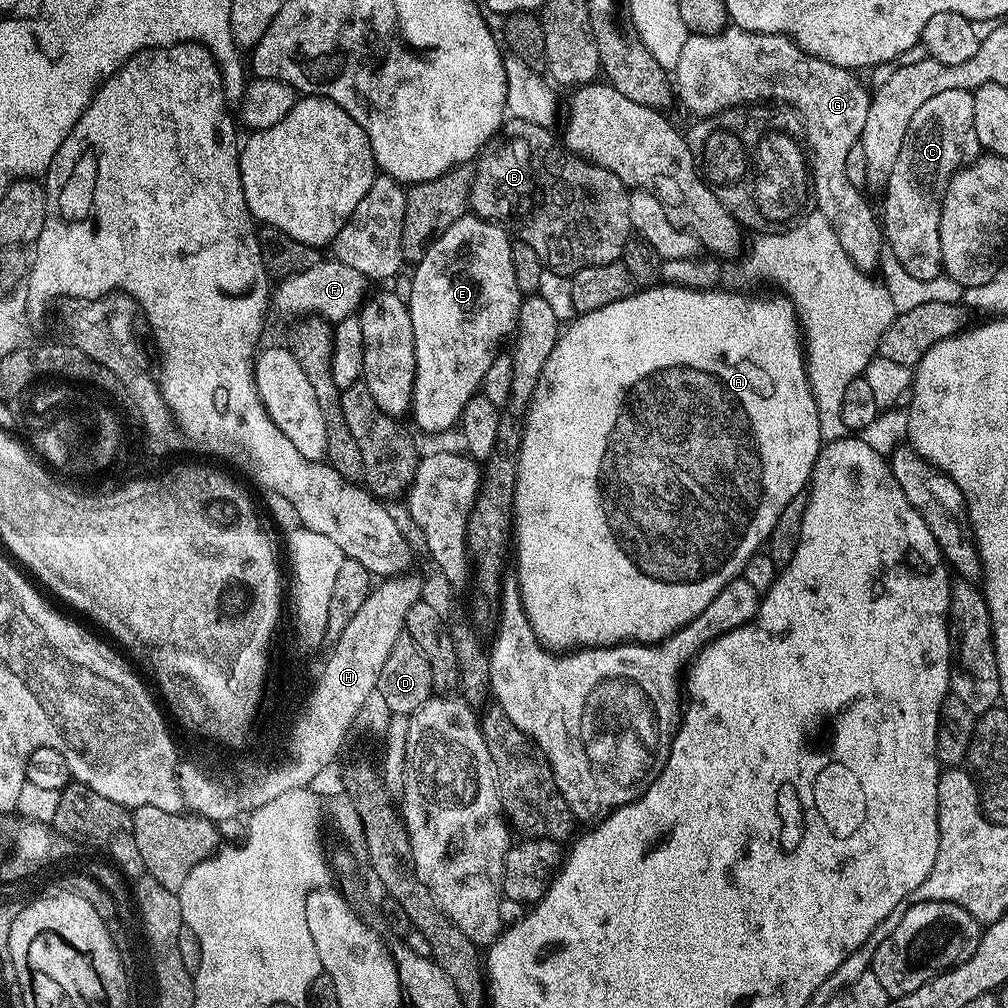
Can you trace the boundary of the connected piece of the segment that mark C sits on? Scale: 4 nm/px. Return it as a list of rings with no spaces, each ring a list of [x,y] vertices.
[[[946,90],[943,94],[934,94],[934,98],[926,98],[922,106],[918,106],[914,118],[910,118],[910,126],[906,129],[906,138],[902,138],[902,150],[898,150],[898,158],[892,163],[888,175],[888,183],[883,185],[884,216],[882,212],[882,236],[886,241],[887,251],[898,258],[902,270],[914,278],[934,278],[942,272],[942,242],[940,241],[940,196],[938,190],[943,189],[961,167],[965,159],[964,147],[974,136],[974,98],[972,92],[966,90]]]

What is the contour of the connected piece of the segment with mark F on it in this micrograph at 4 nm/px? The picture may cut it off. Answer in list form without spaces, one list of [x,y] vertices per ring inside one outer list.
[[[321,258],[305,272],[285,276],[276,285],[270,296],[270,304],[275,311],[277,308],[284,316],[320,317],[332,322],[353,315],[365,303],[364,291],[370,287],[369,281],[358,274],[358,270],[350,270],[350,266],[339,264],[334,258]]]

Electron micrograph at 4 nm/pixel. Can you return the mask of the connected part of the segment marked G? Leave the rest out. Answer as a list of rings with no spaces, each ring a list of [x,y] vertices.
[[[729,26],[724,31],[714,34],[713,36],[694,36],[689,35],[686,46],[682,46],[682,54],[678,54],[678,62],[674,69],[674,88],[678,93],[678,100],[685,104],[690,111],[693,112],[693,117],[705,118],[708,113],[716,112],[716,108],[724,107],[727,103],[736,103],[736,100],[744,100],[747,97],[762,97],[762,96],[775,96],[783,97],[786,100],[792,101],[793,104],[800,104],[800,108],[803,109],[805,120],[808,121],[809,135],[812,141],[813,156],[815,156],[815,168],[816,168],[816,184],[817,192],[819,192],[818,211],[821,211],[826,216],[827,220],[832,221],[832,227],[838,234],[838,243],[845,250],[845,254],[850,261],[858,268],[858,270],[872,274],[879,269],[880,266],[880,254],[882,251],[882,236],[878,231],[878,216],[872,213],[870,205],[864,201],[864,192],[861,189],[855,188],[850,182],[850,178],[846,178],[846,156],[850,152],[850,146],[860,143],[860,135],[862,134],[862,126],[866,126],[866,110],[870,106],[872,97],[869,89],[864,89],[860,85],[860,80],[855,71],[843,68],[842,66],[834,66],[830,62],[826,62],[822,58],[817,56],[811,56],[809,52],[803,52],[795,42],[789,37],[781,34],[775,36],[774,34],[762,34],[761,32],[751,32],[750,30],[742,30],[735,26]]]

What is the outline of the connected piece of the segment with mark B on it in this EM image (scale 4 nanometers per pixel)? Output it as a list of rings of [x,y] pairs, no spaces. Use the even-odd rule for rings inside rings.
[[[511,118],[505,119],[495,136],[481,148],[480,155],[474,161],[468,206],[480,219],[490,220],[503,226],[516,240],[521,240],[522,242],[526,242],[526,246],[531,246],[534,254],[538,254],[540,263],[544,265],[545,269],[552,271],[553,268],[554,271],[561,272],[565,278],[568,278],[583,268],[614,264],[623,257],[626,242],[633,235],[632,223],[630,222],[630,202],[628,201],[630,192],[617,176],[610,174],[605,168],[599,168],[592,161],[585,160],[565,150],[558,143],[558,140],[558,145],[556,145],[556,140],[551,136],[552,134],[549,129],[538,126],[534,122],[522,122],[521,120],[513,120]]]

